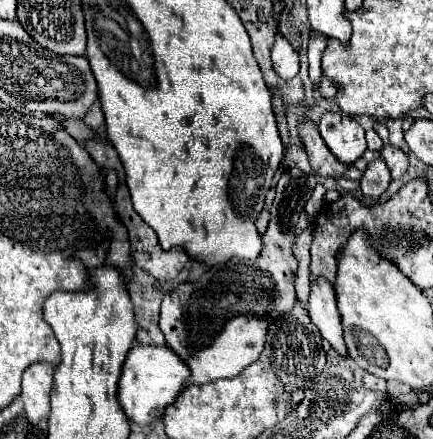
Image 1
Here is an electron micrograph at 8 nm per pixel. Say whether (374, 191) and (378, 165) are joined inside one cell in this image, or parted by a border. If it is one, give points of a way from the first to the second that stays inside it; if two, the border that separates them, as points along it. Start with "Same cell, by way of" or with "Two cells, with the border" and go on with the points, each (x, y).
Same cell, by way of (383, 182)

